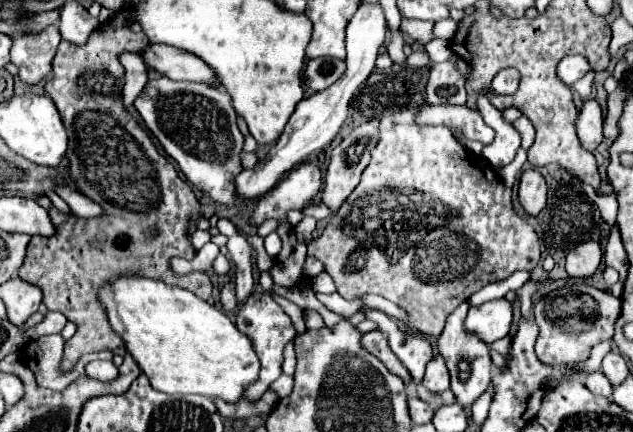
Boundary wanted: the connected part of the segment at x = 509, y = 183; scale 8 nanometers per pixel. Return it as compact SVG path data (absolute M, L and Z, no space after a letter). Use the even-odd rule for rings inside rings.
M519 148L514 160L507 166L501 169L501 178L505 186L511 188L517 179L517 174L522 169L523 165L527 161L527 151L523 148Z

